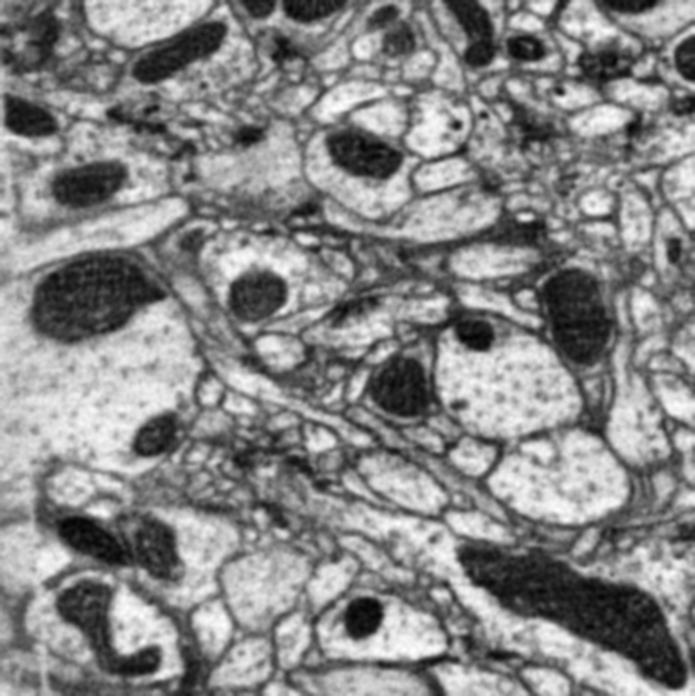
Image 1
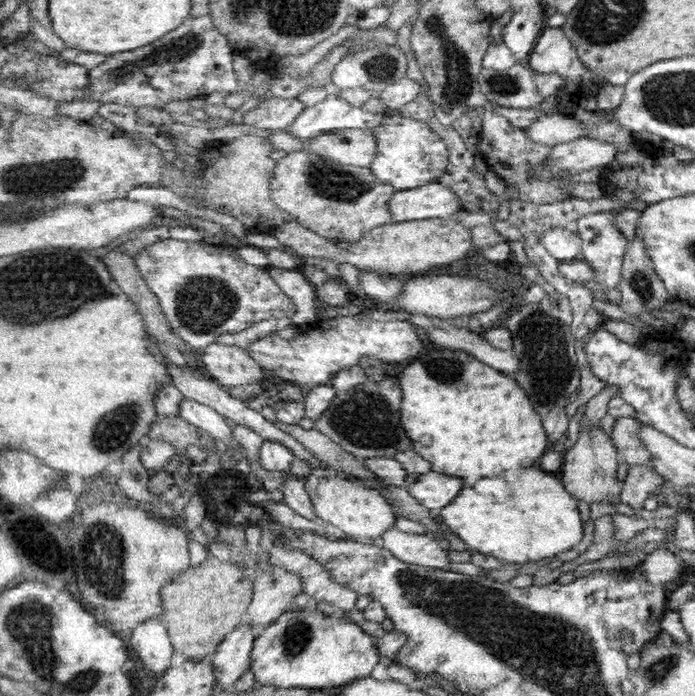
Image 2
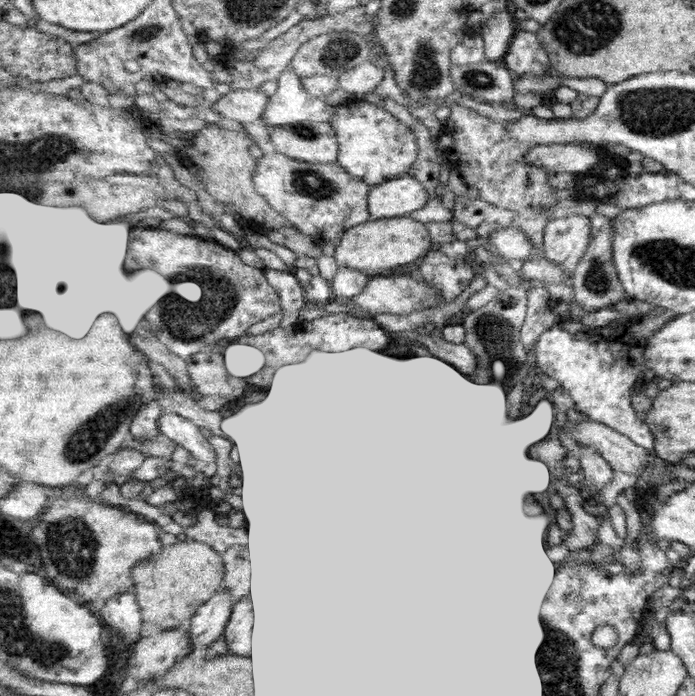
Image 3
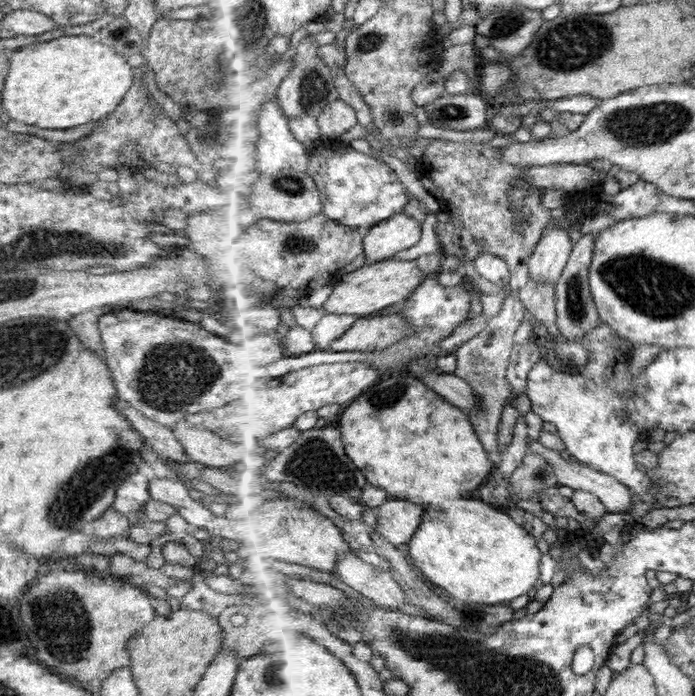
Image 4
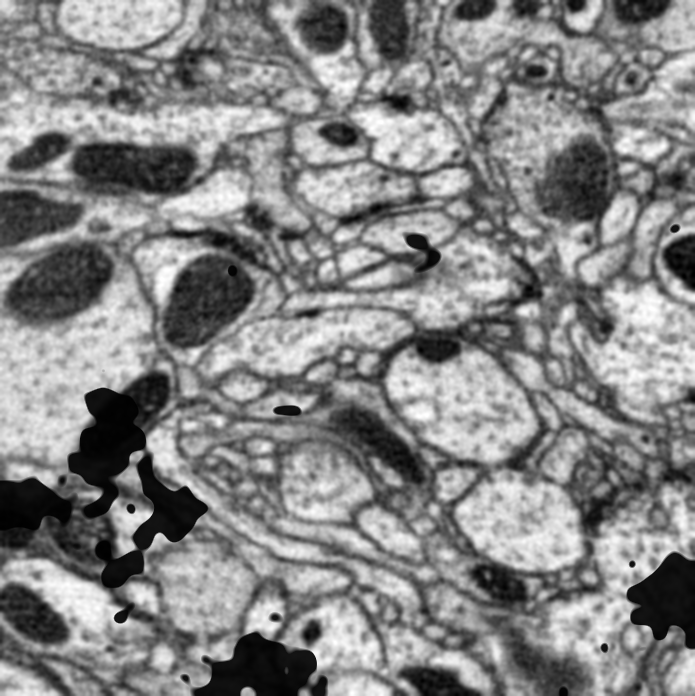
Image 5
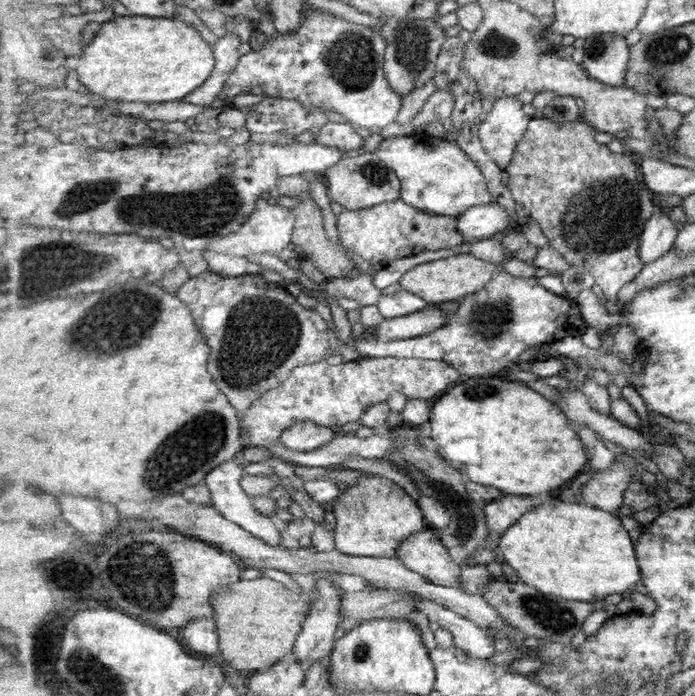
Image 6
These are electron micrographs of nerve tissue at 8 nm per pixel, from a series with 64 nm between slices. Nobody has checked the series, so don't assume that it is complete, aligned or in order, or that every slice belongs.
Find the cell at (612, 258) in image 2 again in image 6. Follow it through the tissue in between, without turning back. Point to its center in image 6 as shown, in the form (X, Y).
(660, 236)

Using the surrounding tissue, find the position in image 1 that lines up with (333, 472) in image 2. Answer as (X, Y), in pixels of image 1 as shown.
(379, 447)

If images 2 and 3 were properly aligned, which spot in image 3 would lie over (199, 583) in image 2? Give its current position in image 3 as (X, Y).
(169, 565)

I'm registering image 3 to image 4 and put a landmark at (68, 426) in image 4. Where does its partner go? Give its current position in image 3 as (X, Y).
(86, 363)

